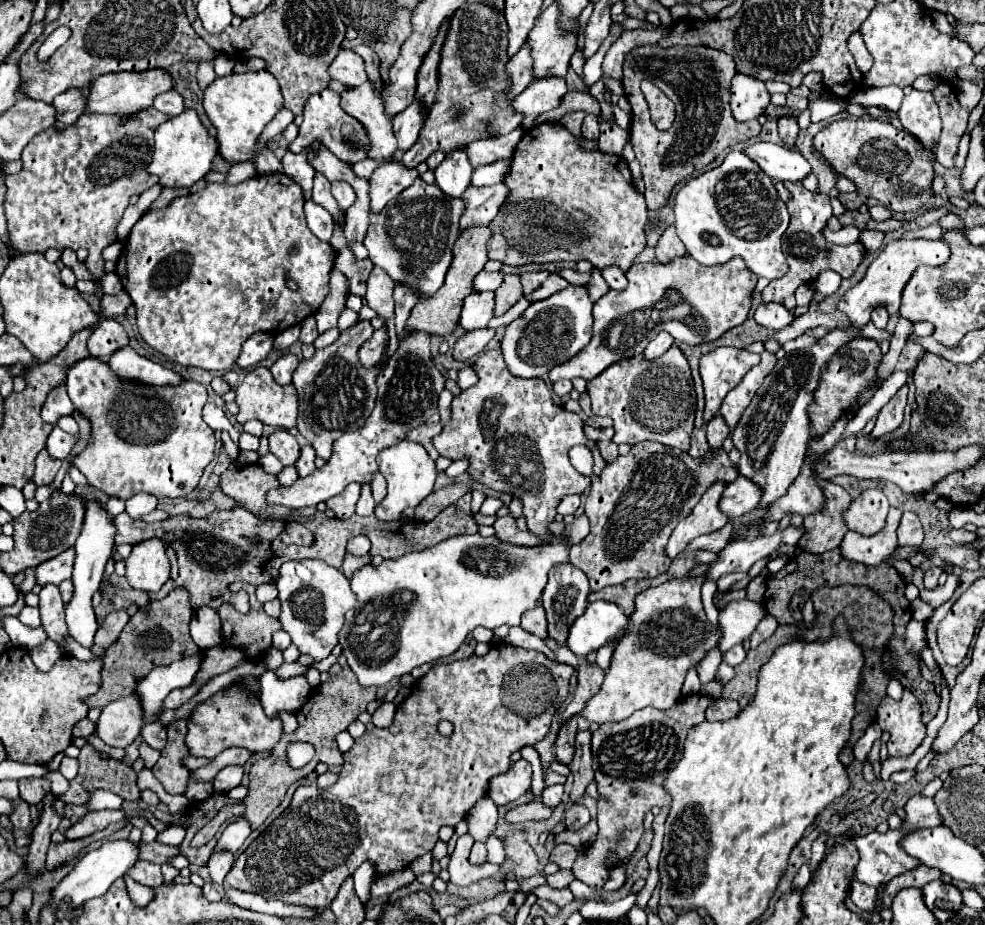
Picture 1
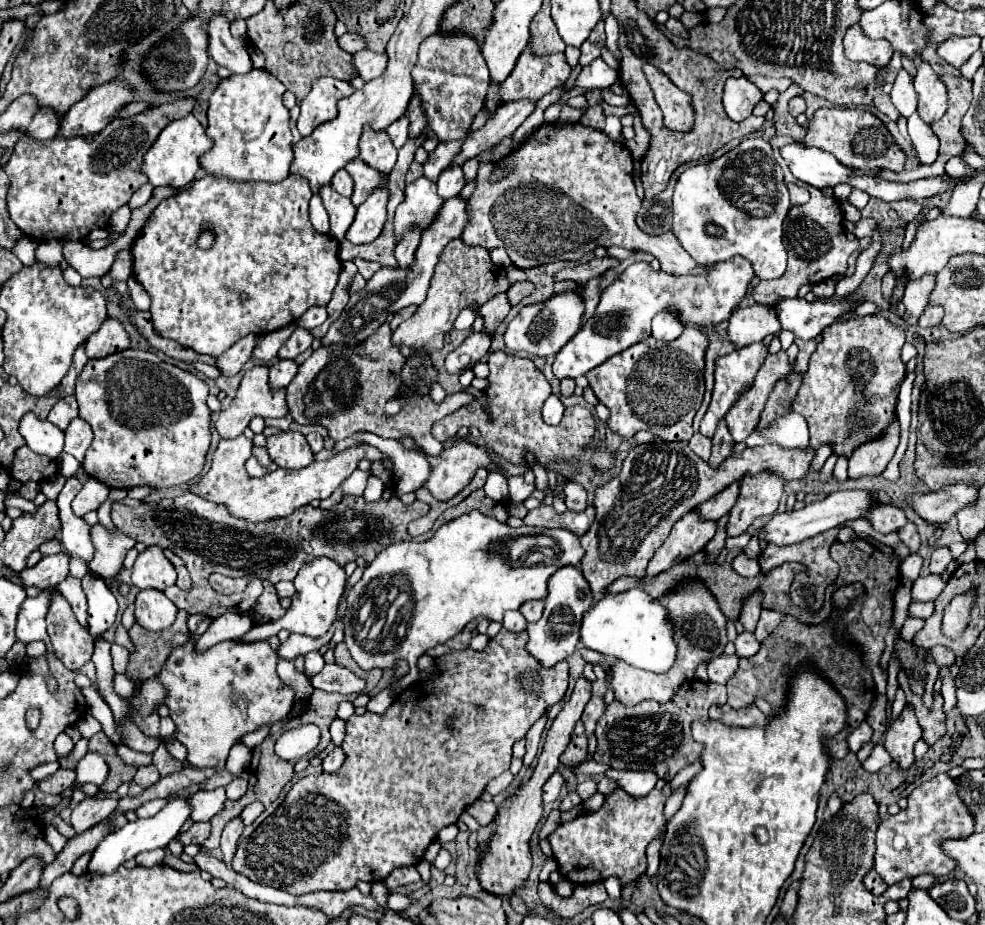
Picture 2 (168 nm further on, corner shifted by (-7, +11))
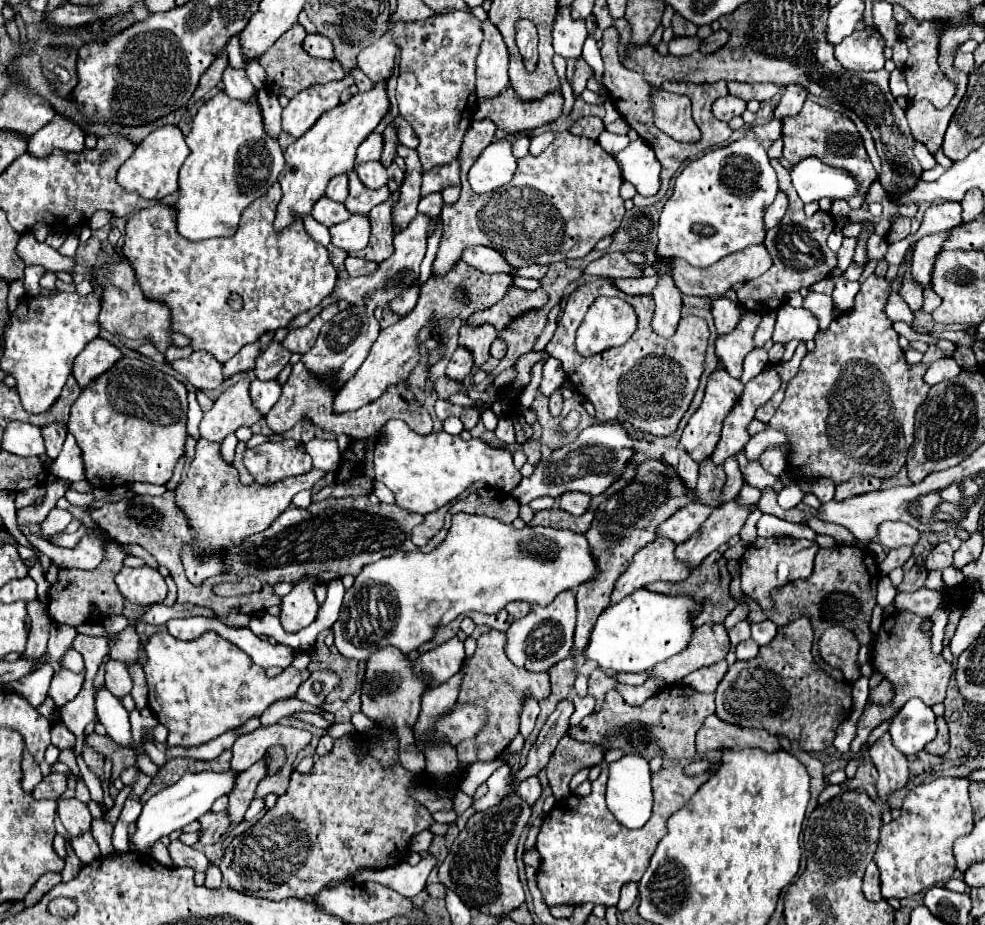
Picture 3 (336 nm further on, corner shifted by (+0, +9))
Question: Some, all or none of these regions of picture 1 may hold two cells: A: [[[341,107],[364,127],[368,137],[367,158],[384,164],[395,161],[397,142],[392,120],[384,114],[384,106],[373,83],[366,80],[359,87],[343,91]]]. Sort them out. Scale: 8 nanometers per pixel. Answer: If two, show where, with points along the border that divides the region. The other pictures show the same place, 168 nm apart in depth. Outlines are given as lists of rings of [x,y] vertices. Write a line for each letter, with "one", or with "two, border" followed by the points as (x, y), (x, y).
A: one

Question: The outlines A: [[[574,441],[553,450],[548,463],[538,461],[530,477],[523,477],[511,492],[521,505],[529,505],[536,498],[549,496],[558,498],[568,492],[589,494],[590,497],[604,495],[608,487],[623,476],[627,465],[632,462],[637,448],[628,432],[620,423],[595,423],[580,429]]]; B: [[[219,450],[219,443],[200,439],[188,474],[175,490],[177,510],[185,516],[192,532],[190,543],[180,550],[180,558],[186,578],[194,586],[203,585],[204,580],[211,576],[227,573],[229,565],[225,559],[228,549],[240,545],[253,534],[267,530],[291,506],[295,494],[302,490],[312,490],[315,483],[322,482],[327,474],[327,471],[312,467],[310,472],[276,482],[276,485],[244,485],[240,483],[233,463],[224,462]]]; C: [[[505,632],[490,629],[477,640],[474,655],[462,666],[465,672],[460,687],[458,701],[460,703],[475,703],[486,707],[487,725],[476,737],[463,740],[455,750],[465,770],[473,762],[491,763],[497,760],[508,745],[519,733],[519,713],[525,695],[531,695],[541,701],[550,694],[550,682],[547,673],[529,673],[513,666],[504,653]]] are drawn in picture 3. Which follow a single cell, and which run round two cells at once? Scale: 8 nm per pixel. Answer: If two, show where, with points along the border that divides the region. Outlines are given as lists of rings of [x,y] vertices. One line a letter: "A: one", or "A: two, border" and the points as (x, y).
A: one
B: one
C: one

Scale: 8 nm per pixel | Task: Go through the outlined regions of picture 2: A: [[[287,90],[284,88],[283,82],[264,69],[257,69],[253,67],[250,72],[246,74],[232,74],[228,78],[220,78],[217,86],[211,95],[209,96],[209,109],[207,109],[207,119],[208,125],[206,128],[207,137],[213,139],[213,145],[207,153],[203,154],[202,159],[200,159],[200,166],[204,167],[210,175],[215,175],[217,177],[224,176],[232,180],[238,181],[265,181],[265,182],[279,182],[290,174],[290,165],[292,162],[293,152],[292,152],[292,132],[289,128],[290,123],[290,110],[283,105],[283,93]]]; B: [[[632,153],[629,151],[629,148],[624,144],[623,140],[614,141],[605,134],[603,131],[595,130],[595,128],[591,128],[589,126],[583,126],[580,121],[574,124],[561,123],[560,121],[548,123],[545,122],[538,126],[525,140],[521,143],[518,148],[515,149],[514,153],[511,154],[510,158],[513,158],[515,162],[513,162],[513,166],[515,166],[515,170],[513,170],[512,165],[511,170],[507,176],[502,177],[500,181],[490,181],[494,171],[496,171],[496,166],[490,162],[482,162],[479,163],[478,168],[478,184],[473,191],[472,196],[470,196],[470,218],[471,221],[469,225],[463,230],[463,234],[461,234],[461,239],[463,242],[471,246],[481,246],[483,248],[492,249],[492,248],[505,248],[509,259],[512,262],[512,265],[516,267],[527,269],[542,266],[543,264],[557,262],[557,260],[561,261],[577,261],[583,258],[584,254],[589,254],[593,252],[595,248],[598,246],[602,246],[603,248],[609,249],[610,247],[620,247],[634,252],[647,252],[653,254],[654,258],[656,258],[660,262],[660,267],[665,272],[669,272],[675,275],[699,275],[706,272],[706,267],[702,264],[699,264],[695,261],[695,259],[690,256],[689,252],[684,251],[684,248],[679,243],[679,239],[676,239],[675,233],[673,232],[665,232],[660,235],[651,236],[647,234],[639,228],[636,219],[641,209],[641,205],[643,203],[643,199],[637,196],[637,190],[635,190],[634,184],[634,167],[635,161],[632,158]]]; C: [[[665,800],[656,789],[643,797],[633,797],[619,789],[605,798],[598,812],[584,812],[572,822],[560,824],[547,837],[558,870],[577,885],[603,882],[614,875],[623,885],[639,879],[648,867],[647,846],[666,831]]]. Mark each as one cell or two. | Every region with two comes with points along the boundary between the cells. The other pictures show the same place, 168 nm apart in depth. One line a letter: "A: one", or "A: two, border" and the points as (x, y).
A: one
B: one
C: one

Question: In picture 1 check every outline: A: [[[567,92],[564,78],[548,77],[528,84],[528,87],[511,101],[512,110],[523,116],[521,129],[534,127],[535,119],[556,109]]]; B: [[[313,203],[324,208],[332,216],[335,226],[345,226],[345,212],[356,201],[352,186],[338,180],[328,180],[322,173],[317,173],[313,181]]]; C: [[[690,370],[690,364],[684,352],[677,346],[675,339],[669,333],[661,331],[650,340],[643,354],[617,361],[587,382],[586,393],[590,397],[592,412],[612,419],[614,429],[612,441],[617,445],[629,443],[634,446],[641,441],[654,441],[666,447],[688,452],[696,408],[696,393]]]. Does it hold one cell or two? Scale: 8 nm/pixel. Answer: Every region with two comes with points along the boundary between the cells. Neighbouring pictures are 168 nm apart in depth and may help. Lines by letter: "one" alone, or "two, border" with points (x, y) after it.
A: one
B: two, border (332, 181), (330, 183), (331, 194), (337, 205), (345, 211)
C: two, border (675, 343), (665, 352), (654, 358), (646, 358), (643, 354)

